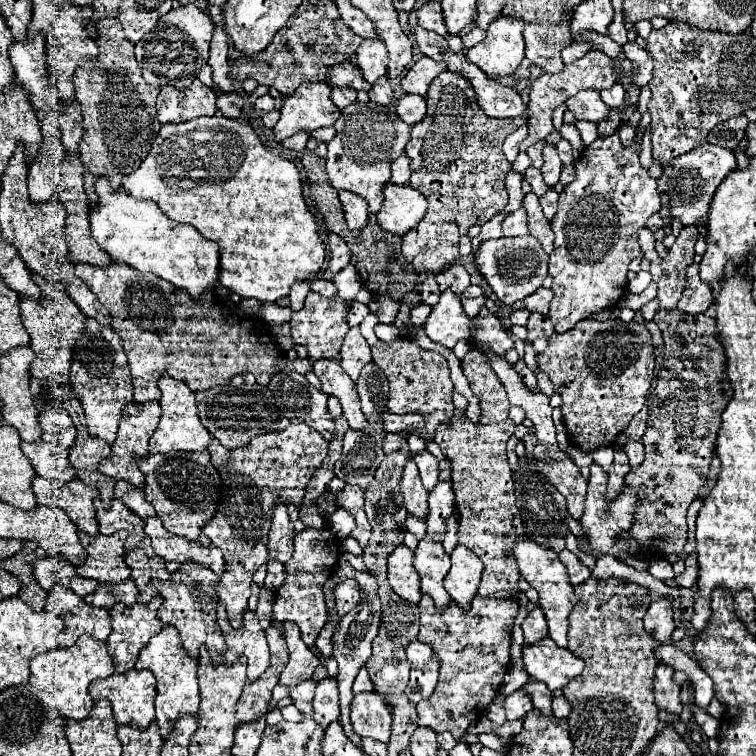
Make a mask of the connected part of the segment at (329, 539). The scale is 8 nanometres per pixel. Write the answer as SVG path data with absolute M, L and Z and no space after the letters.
M305 528L301 534L295 536L293 558L285 564L285 584L275 594L273 618L277 622L293 620L299 626L303 640L309 648L315 646L315 638L319 636L321 628L327 622L327 608L325 608L325 600L323 600L323 584L335 572L339 556L341 556L339 542L329 528L323 528L323 530Z

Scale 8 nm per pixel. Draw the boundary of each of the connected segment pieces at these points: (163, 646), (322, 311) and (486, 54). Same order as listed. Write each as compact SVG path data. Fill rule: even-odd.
M163 626L159 634L155 634L147 646L139 652L139 660L135 668L147 668L157 678L157 696L155 696L155 710L159 722L159 734L167 738L173 730L175 720L179 714L195 714L199 712L199 688L197 688L197 660L191 658L185 648L181 646L181 638L175 626Z
M309 292L305 298L305 306L301 312L295 312L291 318L291 334L295 344L299 346L311 346L309 350L309 360L339 360L339 348L341 348L341 338L345 338L349 324L347 324L347 304L350 308L351 301L343 302L341 298L323 298L321 294Z
M497 18L489 30L487 38L467 50L465 58L479 66L487 78L499 78L513 74L523 56L525 56L525 42L523 42L523 22L515 18Z

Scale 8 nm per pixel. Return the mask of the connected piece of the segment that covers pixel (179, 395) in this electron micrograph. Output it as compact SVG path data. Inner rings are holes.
M163 374L163 378L159 378L157 386L163 394L161 400L159 400L161 402L161 420L159 420L157 430L151 434L149 452L157 454L157 452L173 452L173 450L183 450L183 452L203 452L203 450L207 450L211 434L199 422L195 394L187 388L185 382L171 380L167 374Z

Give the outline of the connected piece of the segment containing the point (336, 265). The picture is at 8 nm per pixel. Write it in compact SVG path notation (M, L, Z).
M327 234L327 242L329 242L329 250L331 250L331 260L329 260L329 268L323 272L323 276L327 280L331 280L339 270L343 270L349 264L351 250L337 234Z

